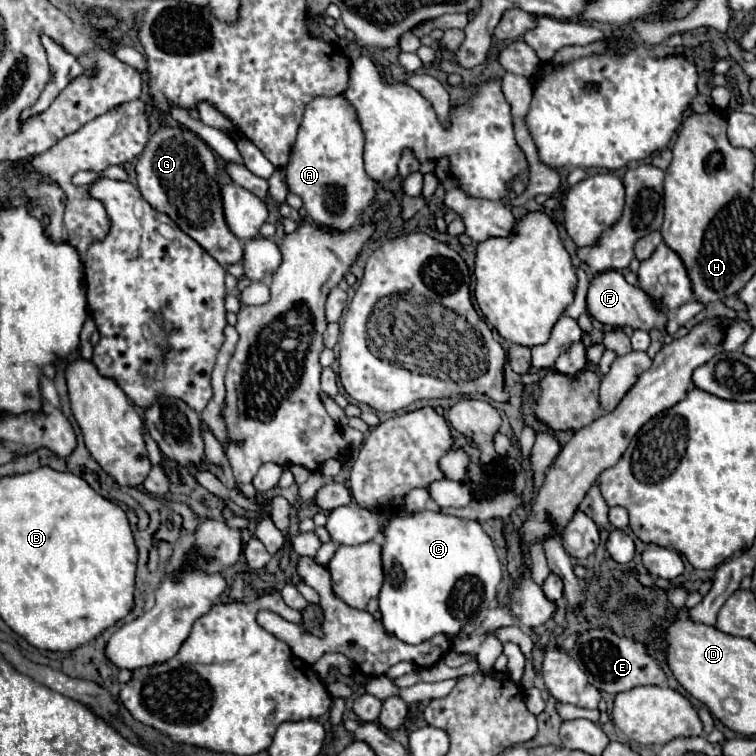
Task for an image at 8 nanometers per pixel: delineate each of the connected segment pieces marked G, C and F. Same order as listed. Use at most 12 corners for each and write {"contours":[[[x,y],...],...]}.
{"contours":[[[162,124],[136,162],[138,190],[222,266],[244,246],[226,220],[218,162]],[[432,510],[382,532],[384,628],[458,634],[502,568],[476,520]],[[616,270],[594,276],[586,302],[598,322],[650,332],[668,310]]]}

